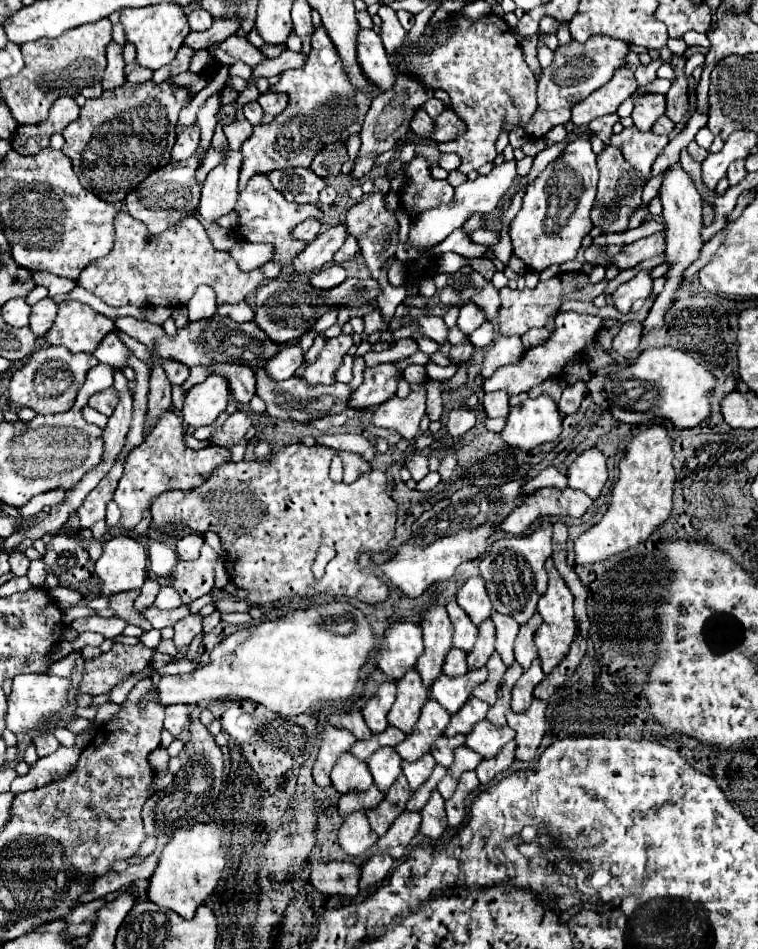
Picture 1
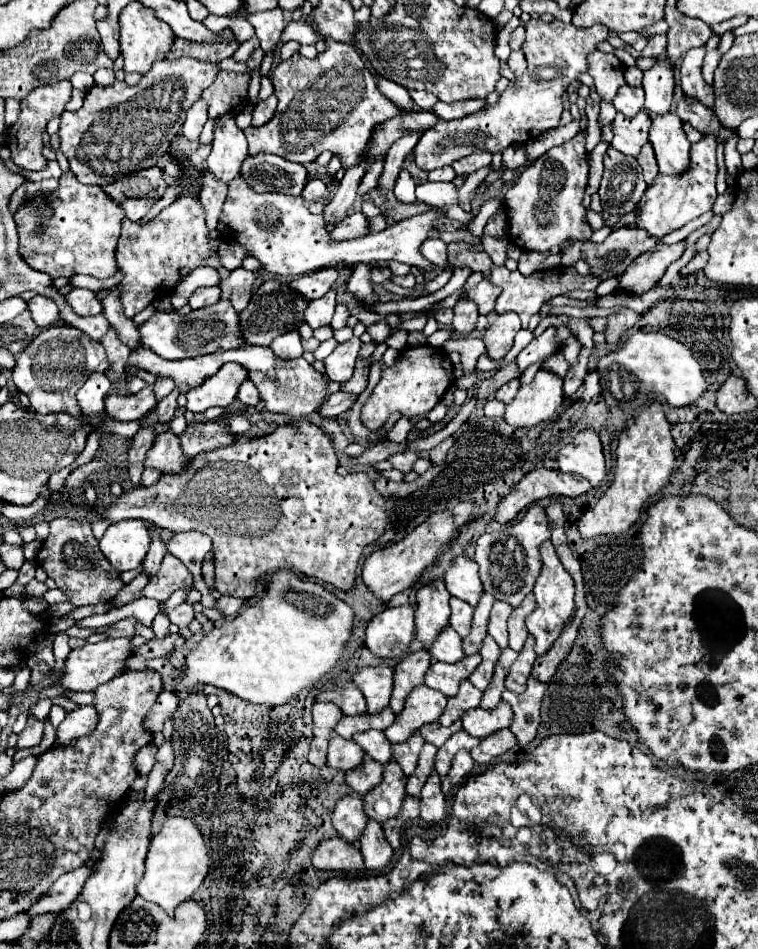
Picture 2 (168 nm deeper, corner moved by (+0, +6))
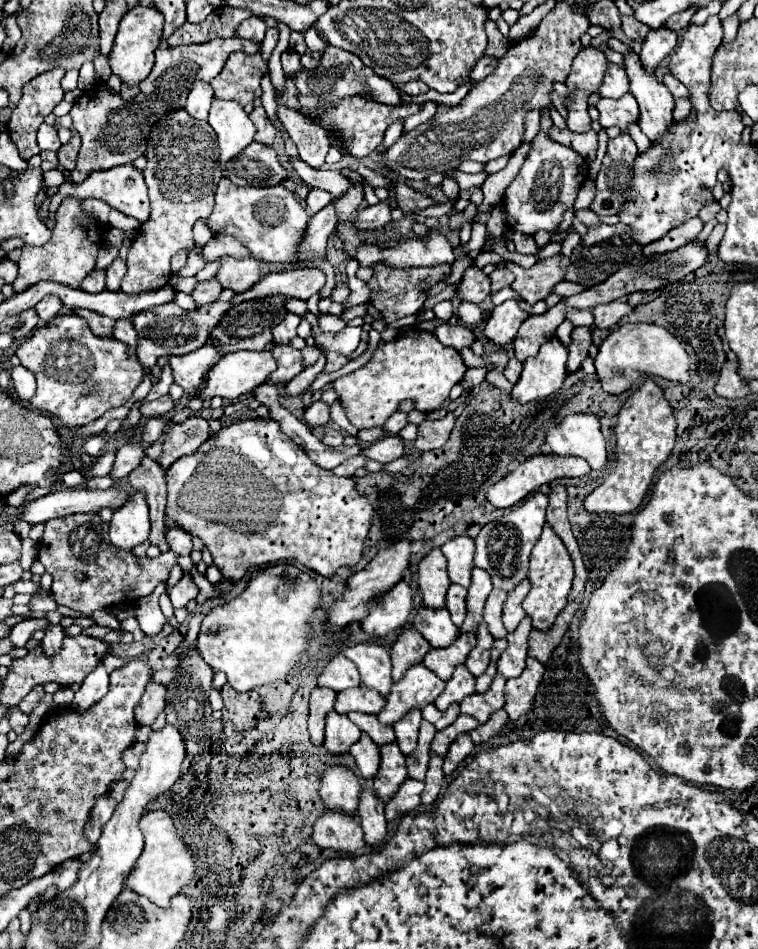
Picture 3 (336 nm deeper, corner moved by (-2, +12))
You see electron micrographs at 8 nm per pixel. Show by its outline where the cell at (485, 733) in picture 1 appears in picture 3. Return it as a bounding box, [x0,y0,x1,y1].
[460,674,506,722]

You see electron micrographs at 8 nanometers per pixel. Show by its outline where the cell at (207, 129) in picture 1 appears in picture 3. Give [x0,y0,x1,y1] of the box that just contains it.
[210,50,268,106]

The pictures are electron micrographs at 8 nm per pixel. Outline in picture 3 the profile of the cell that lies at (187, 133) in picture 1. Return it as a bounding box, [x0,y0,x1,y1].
[186,80,214,120]

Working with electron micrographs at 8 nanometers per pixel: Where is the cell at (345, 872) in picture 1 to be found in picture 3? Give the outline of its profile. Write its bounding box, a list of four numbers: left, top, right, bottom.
[312,808,366,852]

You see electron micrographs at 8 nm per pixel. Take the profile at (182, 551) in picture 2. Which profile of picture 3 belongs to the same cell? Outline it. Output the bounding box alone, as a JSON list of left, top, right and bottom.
[166,526,192,556]

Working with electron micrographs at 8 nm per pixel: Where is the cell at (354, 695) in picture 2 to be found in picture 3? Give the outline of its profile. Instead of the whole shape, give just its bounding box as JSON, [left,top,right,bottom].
[318,654,360,692]

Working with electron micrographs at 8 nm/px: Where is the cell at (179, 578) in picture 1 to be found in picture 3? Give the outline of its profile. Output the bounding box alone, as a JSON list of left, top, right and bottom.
[38,512,176,616]

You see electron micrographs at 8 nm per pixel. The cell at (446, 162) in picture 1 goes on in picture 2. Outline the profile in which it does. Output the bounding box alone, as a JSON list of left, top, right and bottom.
[414,20,610,172]

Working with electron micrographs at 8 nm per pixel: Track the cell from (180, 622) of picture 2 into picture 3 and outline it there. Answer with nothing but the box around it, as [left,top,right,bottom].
[170,572,198,608]

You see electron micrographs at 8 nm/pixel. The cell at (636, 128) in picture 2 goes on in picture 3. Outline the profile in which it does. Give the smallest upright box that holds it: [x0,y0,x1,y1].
[596,92,640,132]

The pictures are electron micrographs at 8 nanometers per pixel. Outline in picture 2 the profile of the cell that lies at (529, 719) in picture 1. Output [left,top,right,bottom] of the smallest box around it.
[502,678,546,748]

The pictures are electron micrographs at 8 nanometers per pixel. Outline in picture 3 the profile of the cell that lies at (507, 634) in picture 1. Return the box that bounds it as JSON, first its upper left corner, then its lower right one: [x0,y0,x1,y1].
[484,588,508,638]

